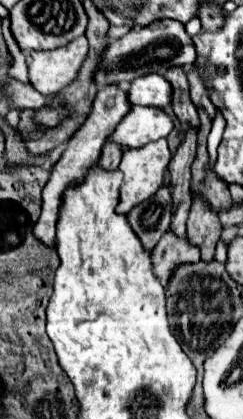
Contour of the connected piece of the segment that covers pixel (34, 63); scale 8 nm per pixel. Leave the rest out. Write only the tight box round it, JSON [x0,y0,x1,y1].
[28,37,86,95]

